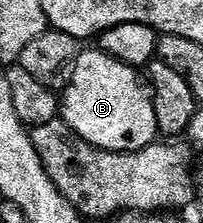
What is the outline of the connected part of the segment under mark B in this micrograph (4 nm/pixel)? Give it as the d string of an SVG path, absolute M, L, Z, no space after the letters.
M84 50L80 58L74 63L74 73L70 75L70 82L66 85L60 96L60 116L66 125L84 142L88 142L97 148L103 148L105 152L138 152L142 148L155 143L159 139L156 110L153 109L151 89L142 85L139 69L130 68L124 62L112 58L107 52L101 50Z

